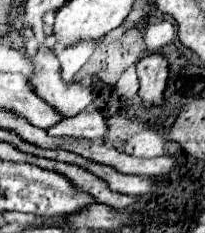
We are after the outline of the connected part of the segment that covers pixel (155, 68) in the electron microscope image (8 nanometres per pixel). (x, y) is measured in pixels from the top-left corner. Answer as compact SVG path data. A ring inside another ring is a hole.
M152 53L148 57L142 57L138 61L138 81L140 89L138 95L146 105L158 105L162 103L162 93L166 89L168 81L168 61L160 53Z

